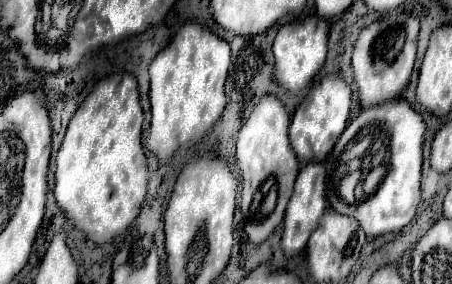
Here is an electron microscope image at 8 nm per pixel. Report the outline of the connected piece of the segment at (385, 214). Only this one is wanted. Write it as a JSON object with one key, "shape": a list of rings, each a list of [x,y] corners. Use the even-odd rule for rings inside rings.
{"shape":[[[404,97],[392,99],[388,103],[382,105],[372,105],[368,109],[364,109],[342,133],[340,141],[336,143],[334,151],[330,153],[330,157],[326,159],[326,167],[328,167],[328,177],[326,177],[326,197],[328,203],[334,211],[342,213],[342,215],[350,215],[354,219],[358,219],[362,231],[368,237],[378,237],[384,233],[392,233],[392,231],[400,231],[404,225],[408,225],[414,215],[416,215],[416,207],[420,203],[420,171],[422,171],[422,149],[424,149],[424,121],[422,117],[408,105],[408,101]],[[378,121],[388,129],[388,149],[380,151],[380,155],[376,153],[376,159],[372,157],[372,173],[374,175],[374,187],[366,187],[366,177],[360,177],[356,189],[354,189],[354,199],[352,201],[344,201],[340,197],[340,185],[342,185],[342,175],[346,175],[340,167],[340,153],[344,151],[344,147],[348,145],[348,141],[352,141],[352,137],[368,123]]]}

